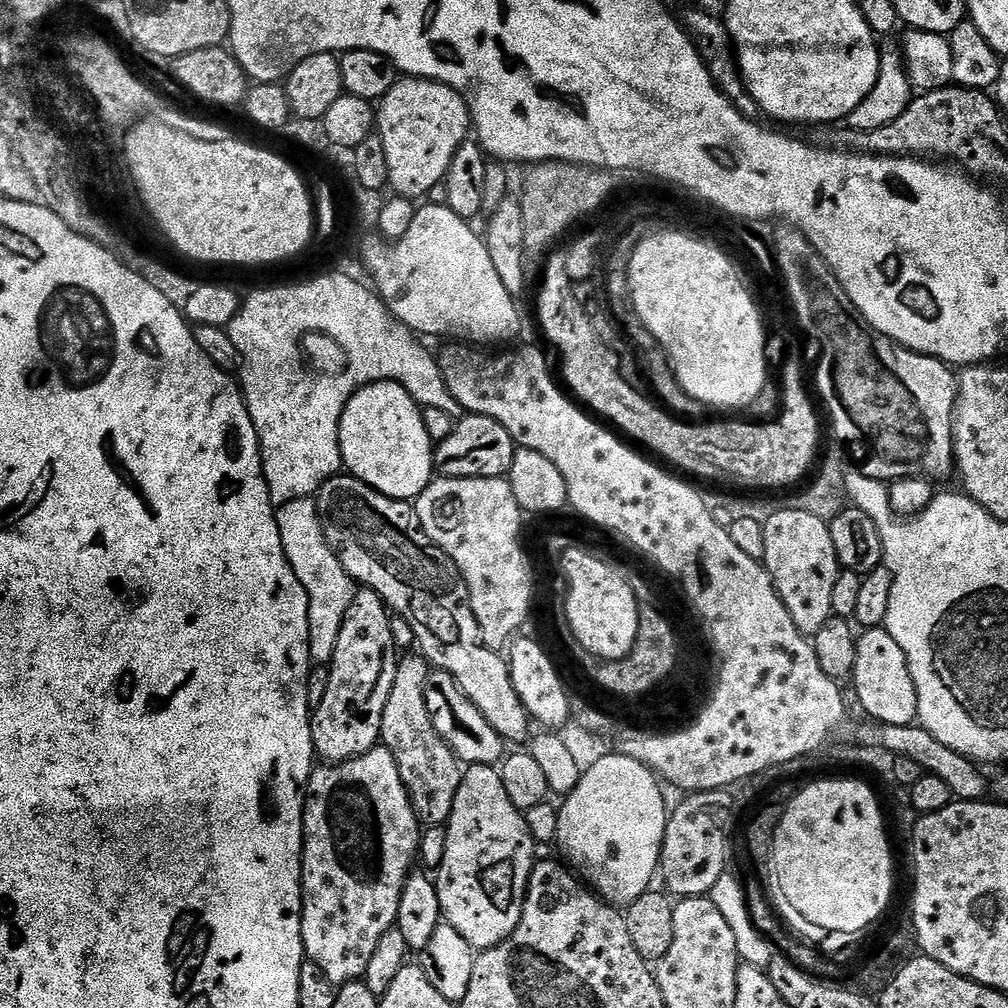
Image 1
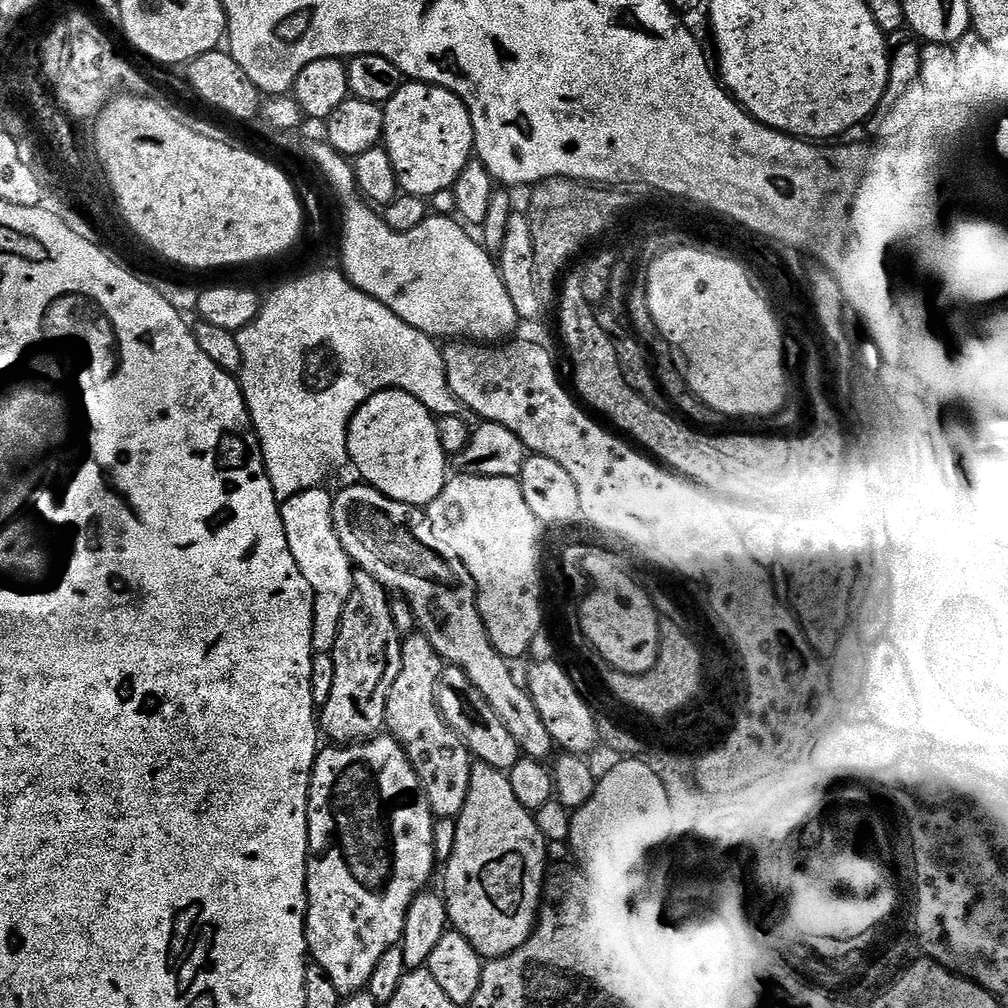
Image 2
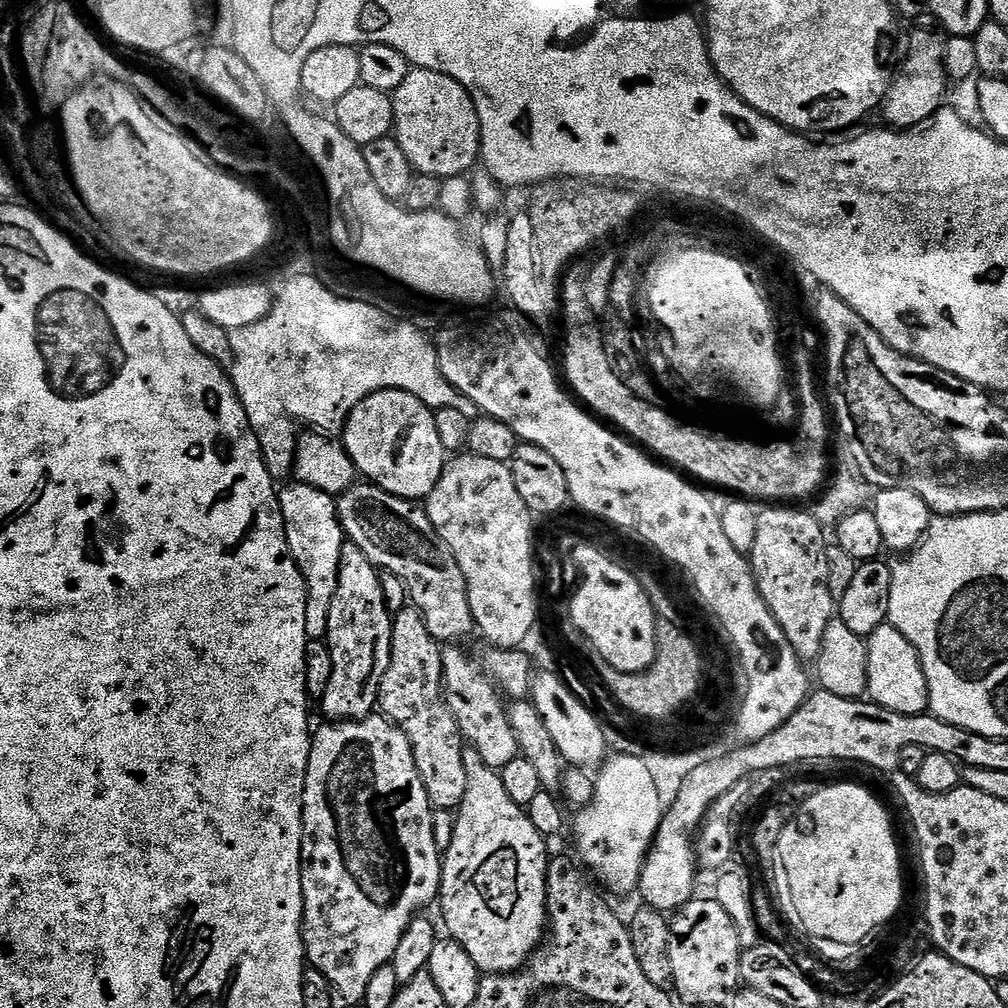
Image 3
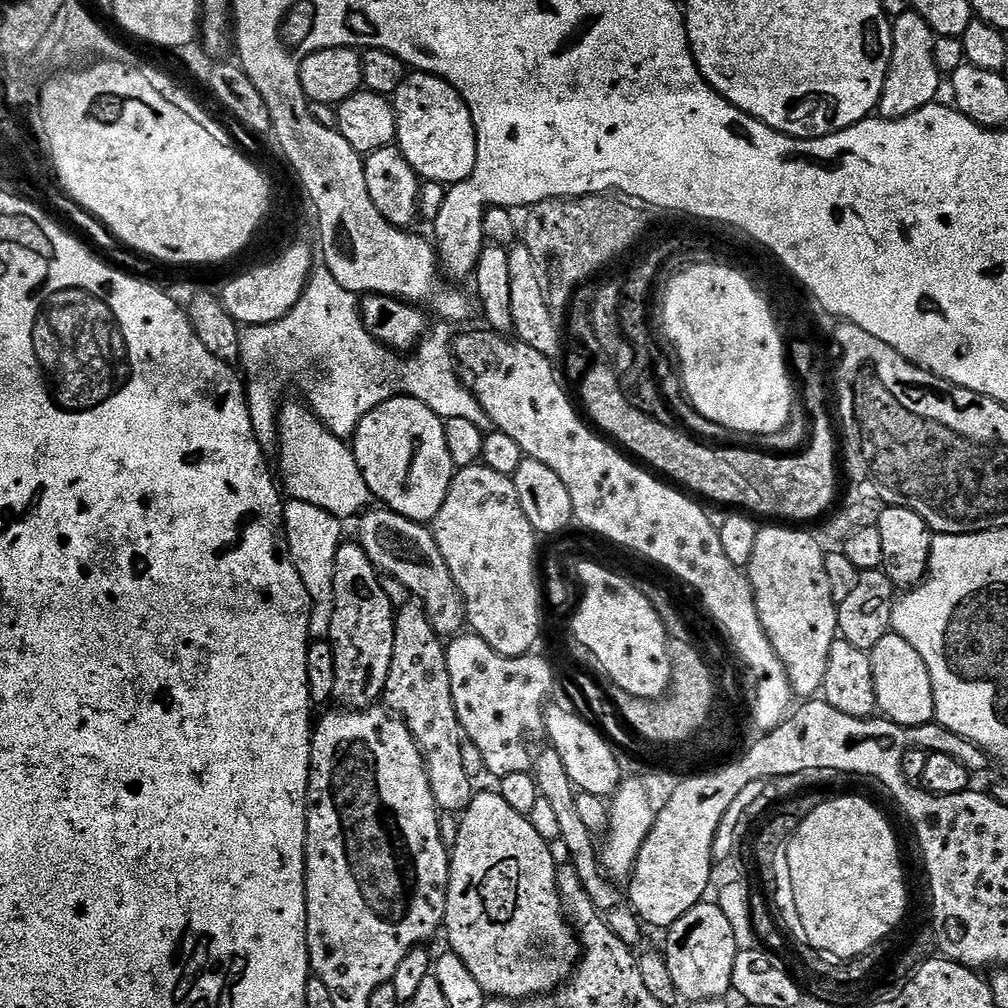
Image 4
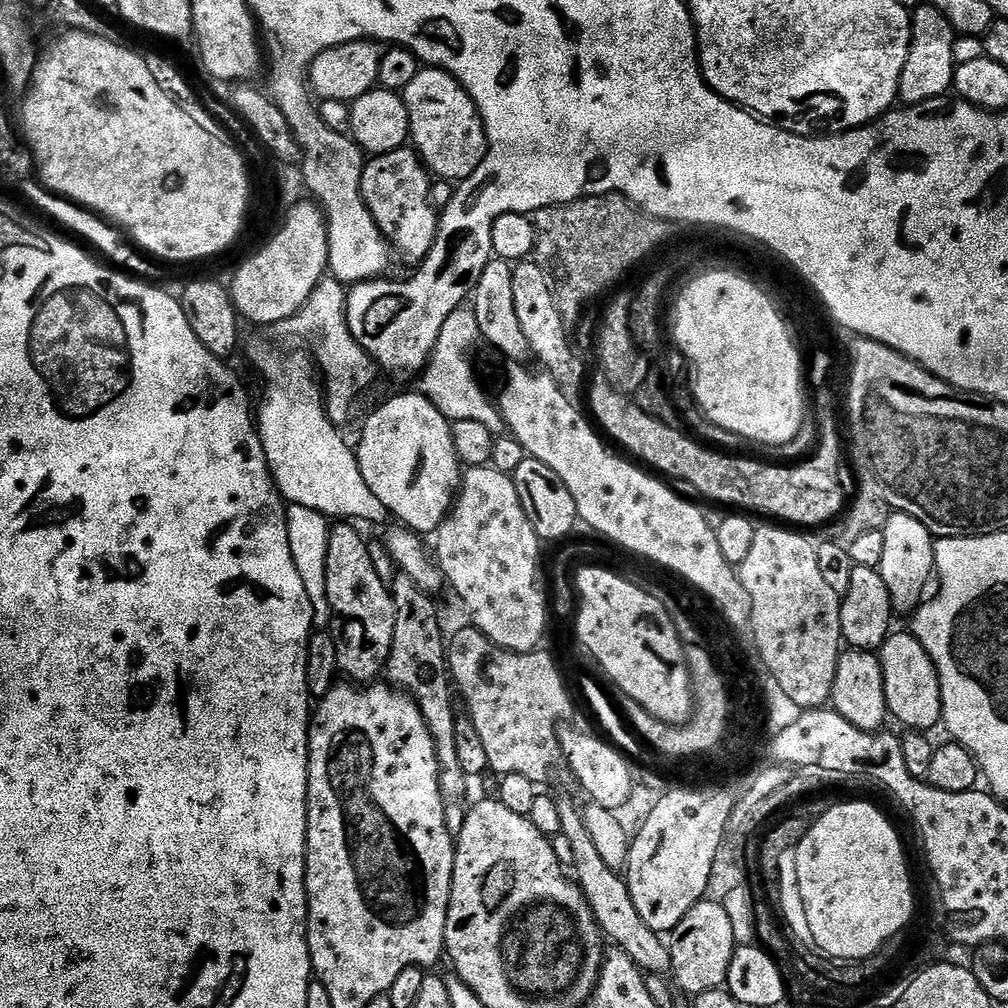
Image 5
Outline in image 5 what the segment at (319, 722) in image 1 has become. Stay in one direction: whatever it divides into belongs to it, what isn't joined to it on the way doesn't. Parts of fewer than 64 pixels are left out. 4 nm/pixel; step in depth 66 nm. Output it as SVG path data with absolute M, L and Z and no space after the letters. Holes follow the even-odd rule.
M336 522L331 525L326 546L326 594L330 613L330 631L334 646L338 650L338 666L349 681L360 686L368 686L377 679L376 676L388 667L390 650L394 642L394 602L389 585L384 584L376 564L372 561L372 552L366 541L360 537L355 523Z

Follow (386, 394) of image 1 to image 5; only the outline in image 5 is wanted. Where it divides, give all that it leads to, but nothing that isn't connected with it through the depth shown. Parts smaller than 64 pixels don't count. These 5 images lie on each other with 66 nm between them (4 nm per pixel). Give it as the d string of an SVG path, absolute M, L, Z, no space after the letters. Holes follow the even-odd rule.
M413 394L413 396L392 396L385 404L380 404L368 416L368 421L364 424L364 433L360 436L360 448L358 444L358 455L360 457L360 469L362 470L362 478L366 478L366 486L370 486L370 490L374 494L378 494L378 502L382 502L382 506L388 508L389 513L393 517L396 516L401 525L412 529L417 534L435 533L439 528L441 522L448 517L449 512L452 511L452 505L458 495L460 481L462 479L462 465L456 456L454 450L454 438L452 437L451 423L439 412L434 405L425 396Z

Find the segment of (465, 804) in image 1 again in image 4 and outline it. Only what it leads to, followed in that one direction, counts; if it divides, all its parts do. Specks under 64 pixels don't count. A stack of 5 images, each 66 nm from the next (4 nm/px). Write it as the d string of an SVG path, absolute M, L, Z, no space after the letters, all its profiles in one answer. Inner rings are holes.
M477 791L470 806L459 817L460 833L450 852L448 901L443 931L448 931L447 947L478 978L492 998L527 998L547 994L571 977L581 955L580 937L568 919L556 885L558 865L552 857L549 841L534 830L529 817L510 810L499 791Z

